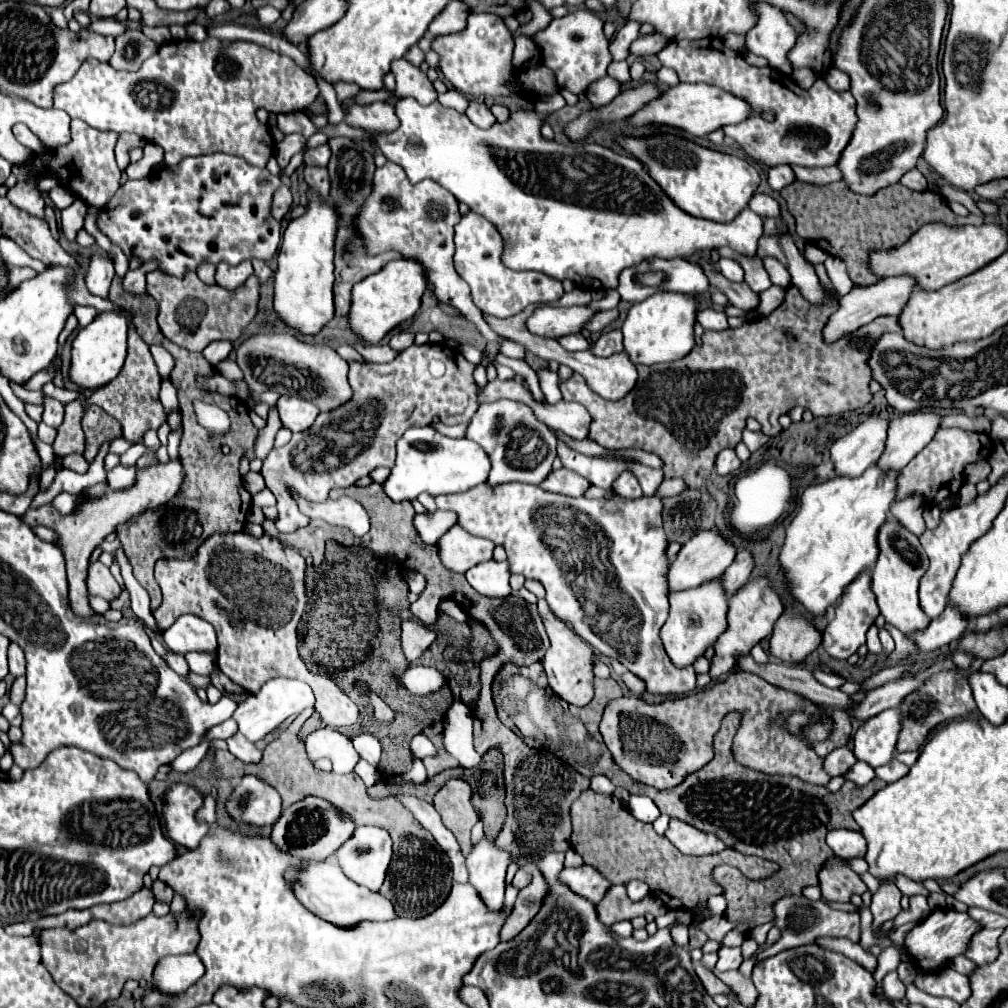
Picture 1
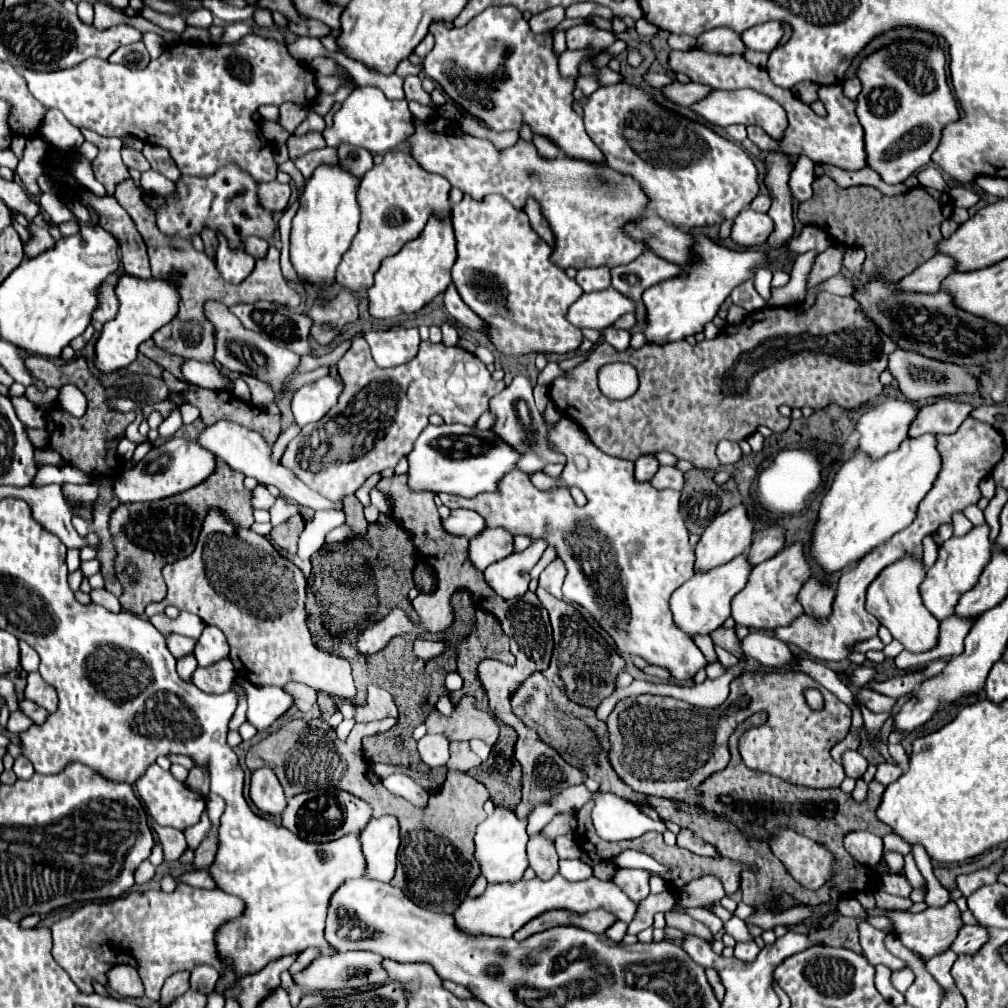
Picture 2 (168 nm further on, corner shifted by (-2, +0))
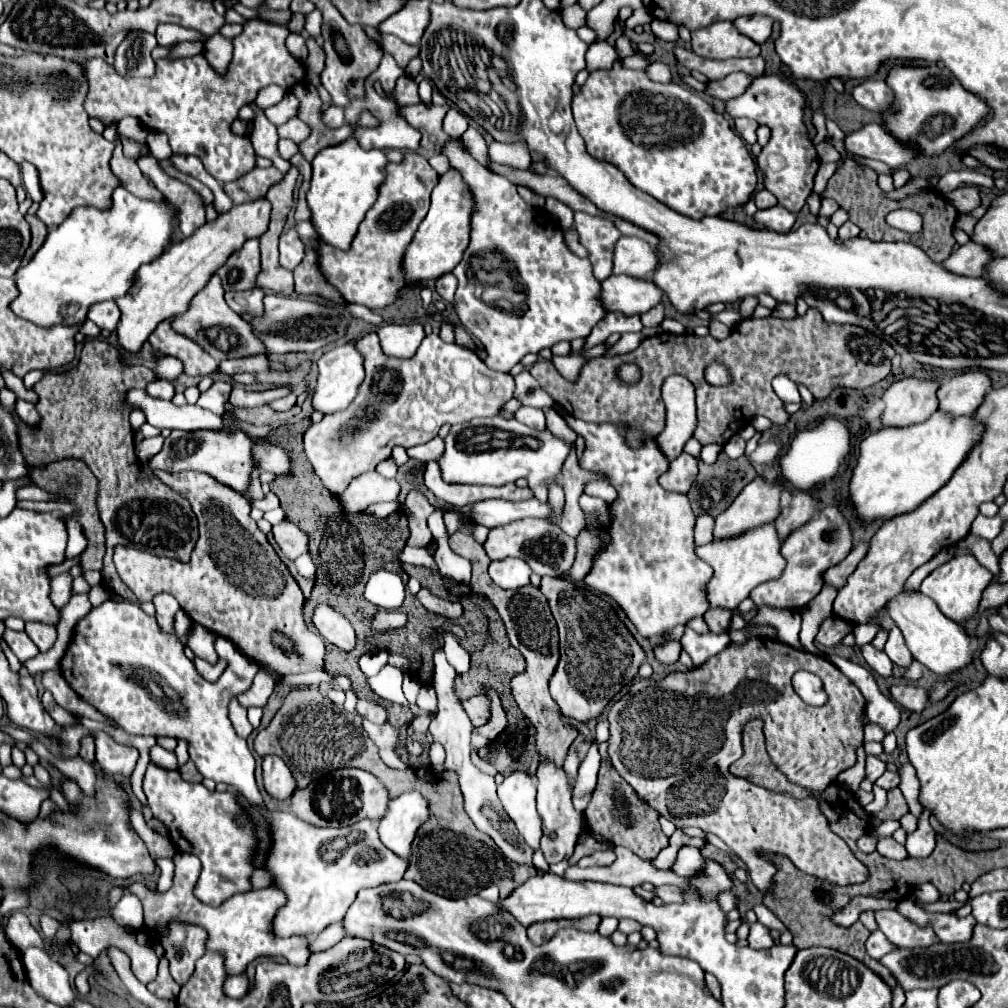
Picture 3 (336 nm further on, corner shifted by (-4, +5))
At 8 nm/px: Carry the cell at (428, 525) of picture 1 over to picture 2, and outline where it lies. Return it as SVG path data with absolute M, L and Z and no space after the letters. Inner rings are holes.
M452 510L448 518L442 518L442 528L448 534L472 538L472 534L478 534L484 528L484 522L474 510Z

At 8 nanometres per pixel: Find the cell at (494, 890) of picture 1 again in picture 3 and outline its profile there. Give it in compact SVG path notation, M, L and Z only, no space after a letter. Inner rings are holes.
M512 771L498 785L504 811L510 813L526 843L536 851L542 837L542 819L536 811L536 781L526 771Z

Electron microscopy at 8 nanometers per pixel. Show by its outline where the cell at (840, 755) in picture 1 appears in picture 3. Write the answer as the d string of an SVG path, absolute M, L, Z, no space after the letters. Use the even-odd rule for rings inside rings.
M868 755L868 759L866 759L866 779L874 783L884 771L886 771L886 763L882 759L878 759L878 757Z

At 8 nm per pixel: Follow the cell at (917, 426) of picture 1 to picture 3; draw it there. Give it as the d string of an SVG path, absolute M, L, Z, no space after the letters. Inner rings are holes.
M982 369L964 371L938 389L940 409L956 417L972 415L982 405L984 395L992 387L992 379Z

